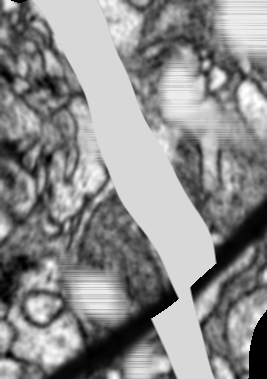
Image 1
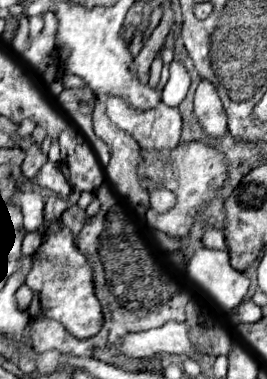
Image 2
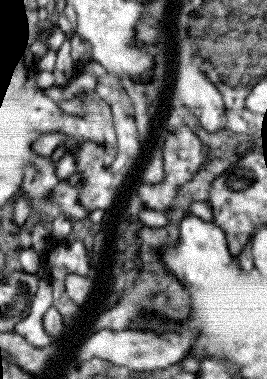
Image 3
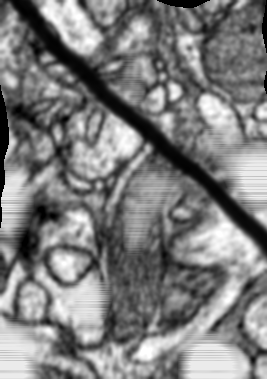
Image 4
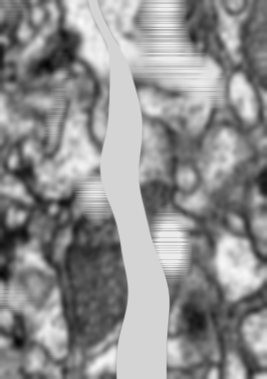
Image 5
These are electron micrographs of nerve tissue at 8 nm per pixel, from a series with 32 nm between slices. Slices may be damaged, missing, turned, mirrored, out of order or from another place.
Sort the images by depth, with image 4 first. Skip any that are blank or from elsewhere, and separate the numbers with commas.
4, 1, 3, 5, 2

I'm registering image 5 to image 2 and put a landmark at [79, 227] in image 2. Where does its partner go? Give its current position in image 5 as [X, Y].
[49, 237]

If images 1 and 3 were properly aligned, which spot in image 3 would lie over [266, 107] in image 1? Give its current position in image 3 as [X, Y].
[217, 101]

